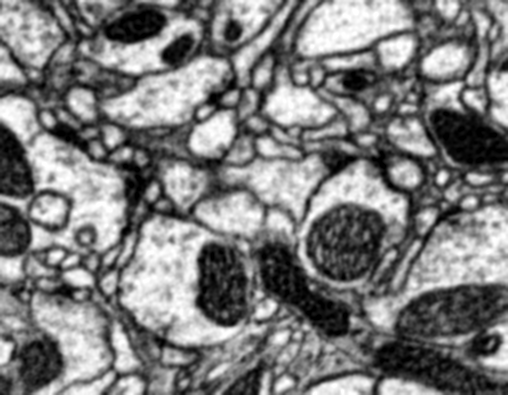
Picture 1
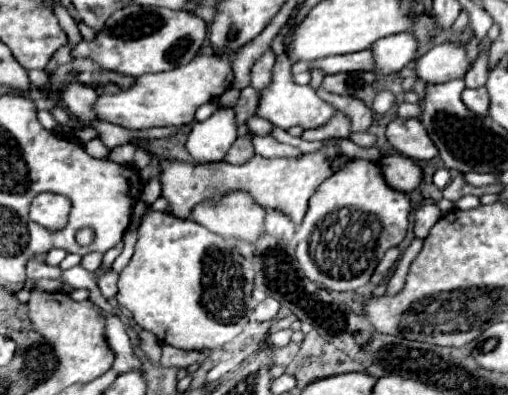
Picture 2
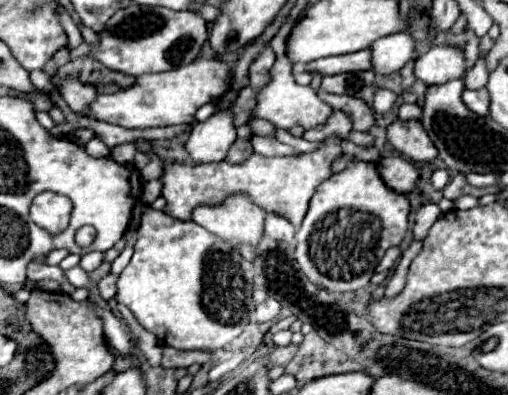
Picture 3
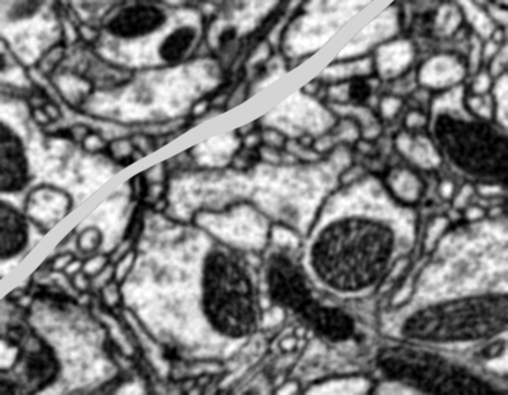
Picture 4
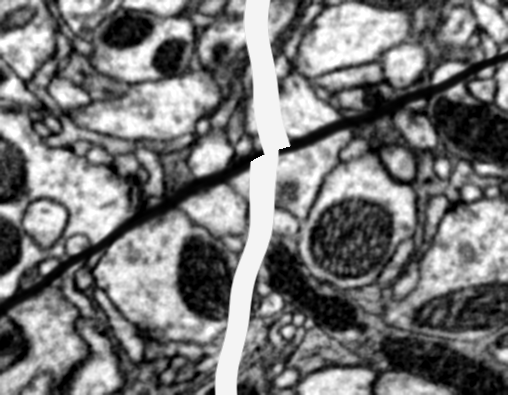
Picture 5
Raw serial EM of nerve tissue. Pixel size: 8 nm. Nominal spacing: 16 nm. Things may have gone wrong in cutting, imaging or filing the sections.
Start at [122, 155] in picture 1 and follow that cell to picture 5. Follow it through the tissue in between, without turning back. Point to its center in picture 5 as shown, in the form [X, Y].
[126, 165]

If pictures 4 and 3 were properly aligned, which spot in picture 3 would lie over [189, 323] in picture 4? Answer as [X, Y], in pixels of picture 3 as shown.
[182, 315]

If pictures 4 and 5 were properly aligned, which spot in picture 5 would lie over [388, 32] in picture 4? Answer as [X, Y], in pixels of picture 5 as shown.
[399, 36]

